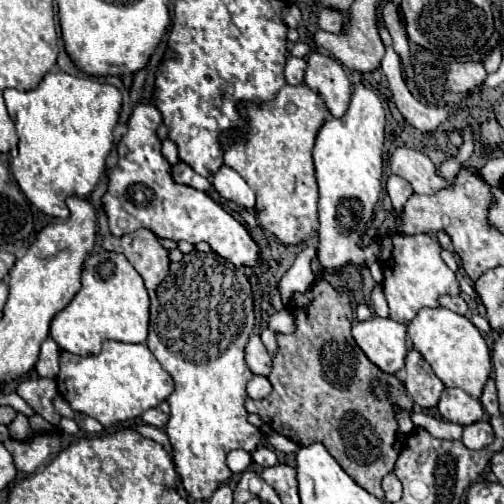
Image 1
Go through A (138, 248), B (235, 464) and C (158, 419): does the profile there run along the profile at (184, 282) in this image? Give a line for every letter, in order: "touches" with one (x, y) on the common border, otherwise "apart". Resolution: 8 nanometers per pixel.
A: touches (160, 309)
B: touches (230, 452)
C: touches (169, 414)

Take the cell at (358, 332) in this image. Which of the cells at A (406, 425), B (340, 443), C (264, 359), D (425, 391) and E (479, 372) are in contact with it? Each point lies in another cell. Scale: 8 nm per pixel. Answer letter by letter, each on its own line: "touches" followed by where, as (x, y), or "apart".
A: apart
B: touches (367, 356)
C: apart
D: touches (404, 361)
E: touches (408, 336)

